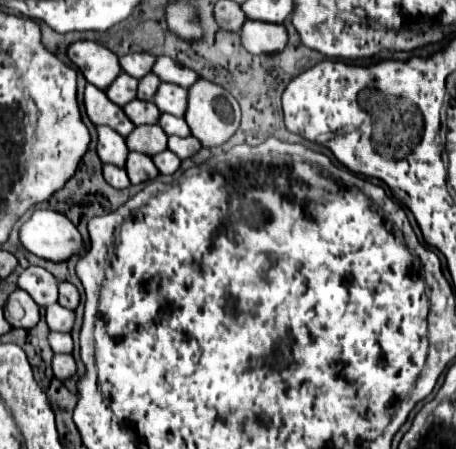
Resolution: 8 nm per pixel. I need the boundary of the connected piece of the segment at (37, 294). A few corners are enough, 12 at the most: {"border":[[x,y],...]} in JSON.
{"border":[[39,266],[19,274],[19,288],[43,308],[57,302],[57,278]]}

